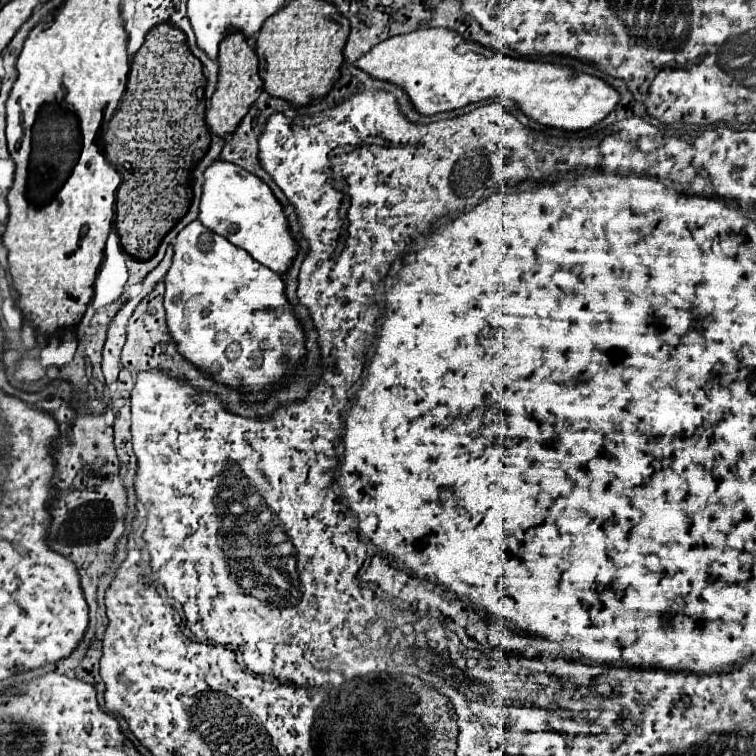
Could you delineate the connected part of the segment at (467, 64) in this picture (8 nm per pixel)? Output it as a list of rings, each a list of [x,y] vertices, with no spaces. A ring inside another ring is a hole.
[[[419,28],[387,38],[361,56],[355,66],[375,80],[399,86],[423,116],[457,110],[489,98],[505,98],[513,100],[527,118],[543,126],[577,132],[601,122],[619,100],[619,92],[597,76],[557,64],[511,58],[497,50],[489,52],[477,44],[467,44],[457,32],[447,28]]]

